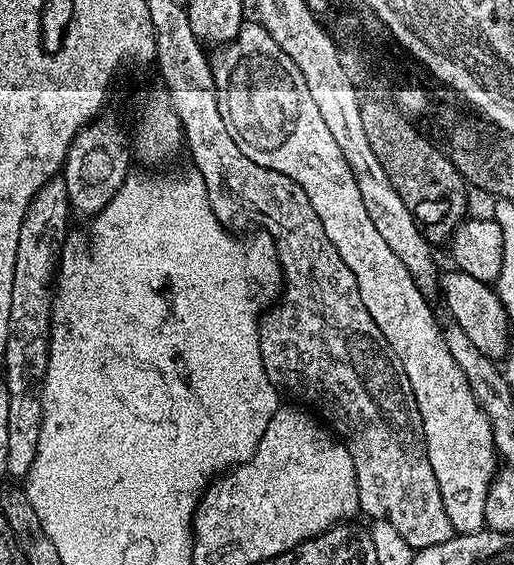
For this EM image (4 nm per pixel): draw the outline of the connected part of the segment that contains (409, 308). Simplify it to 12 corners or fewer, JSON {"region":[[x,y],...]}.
{"region":[[255,20],[210,59],[253,164],[289,176],[407,383],[456,534],[493,428],[297,64]]}

